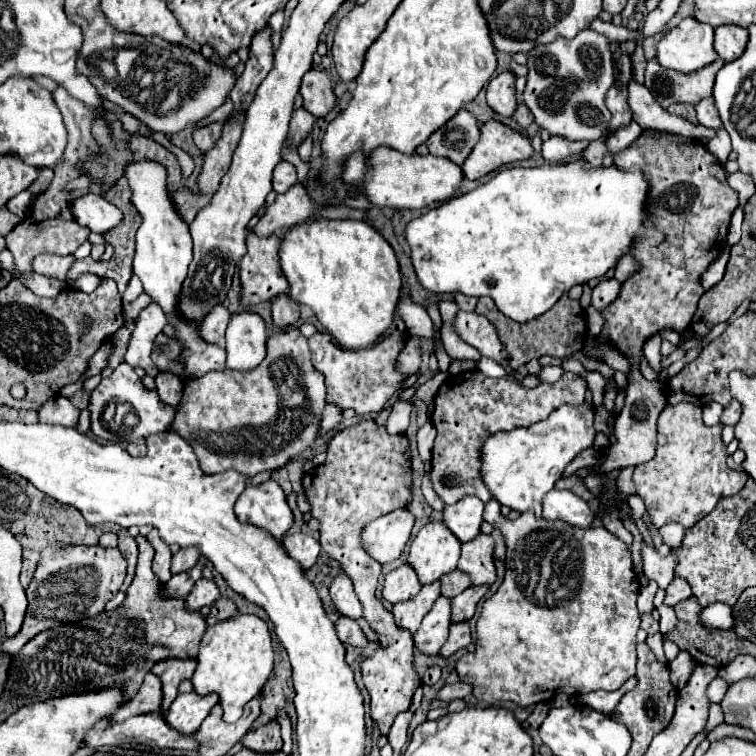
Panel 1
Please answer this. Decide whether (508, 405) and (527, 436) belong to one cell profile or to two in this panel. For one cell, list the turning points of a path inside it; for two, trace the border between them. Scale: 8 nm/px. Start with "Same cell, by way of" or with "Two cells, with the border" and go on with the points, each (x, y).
Two cells, with the border (494, 435), (502, 431), (513, 431), (518, 430), (522, 427), (529, 427), (534, 423), (539, 423), (542, 422), (544, 419), (547, 419), (547, 416)

